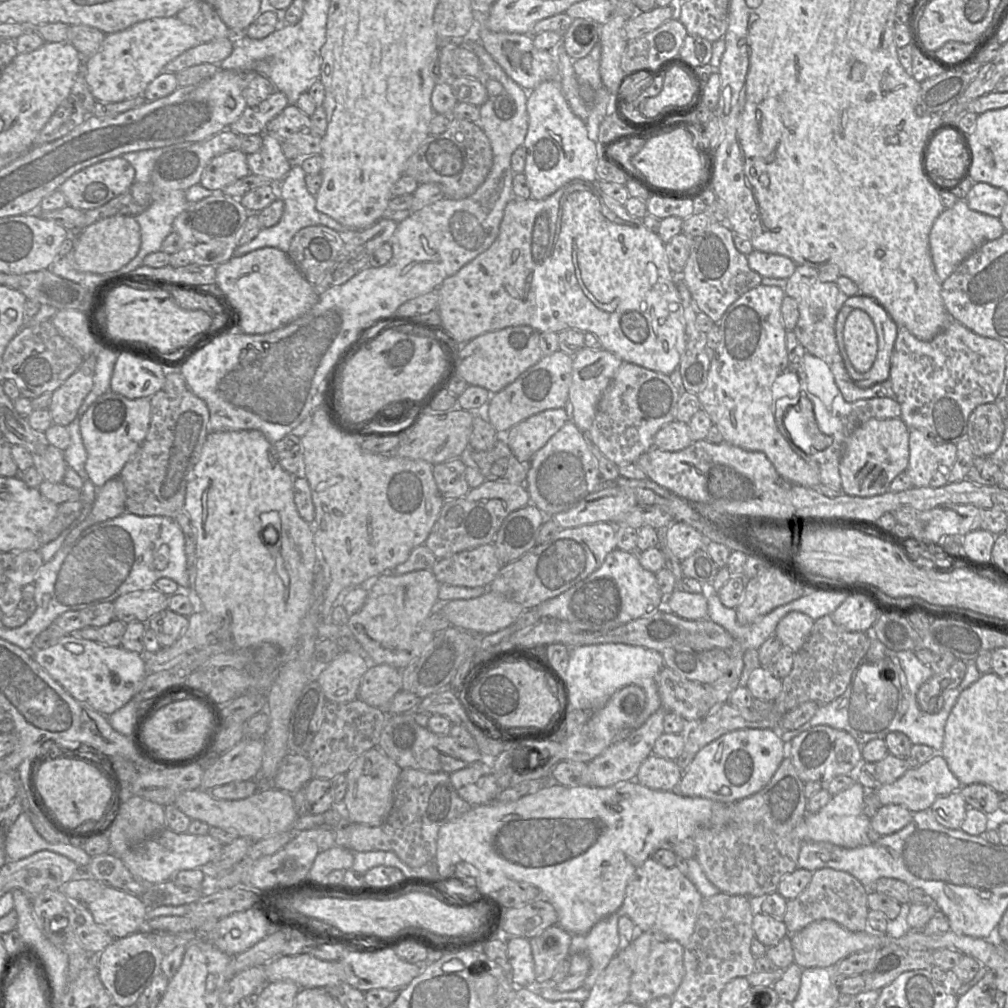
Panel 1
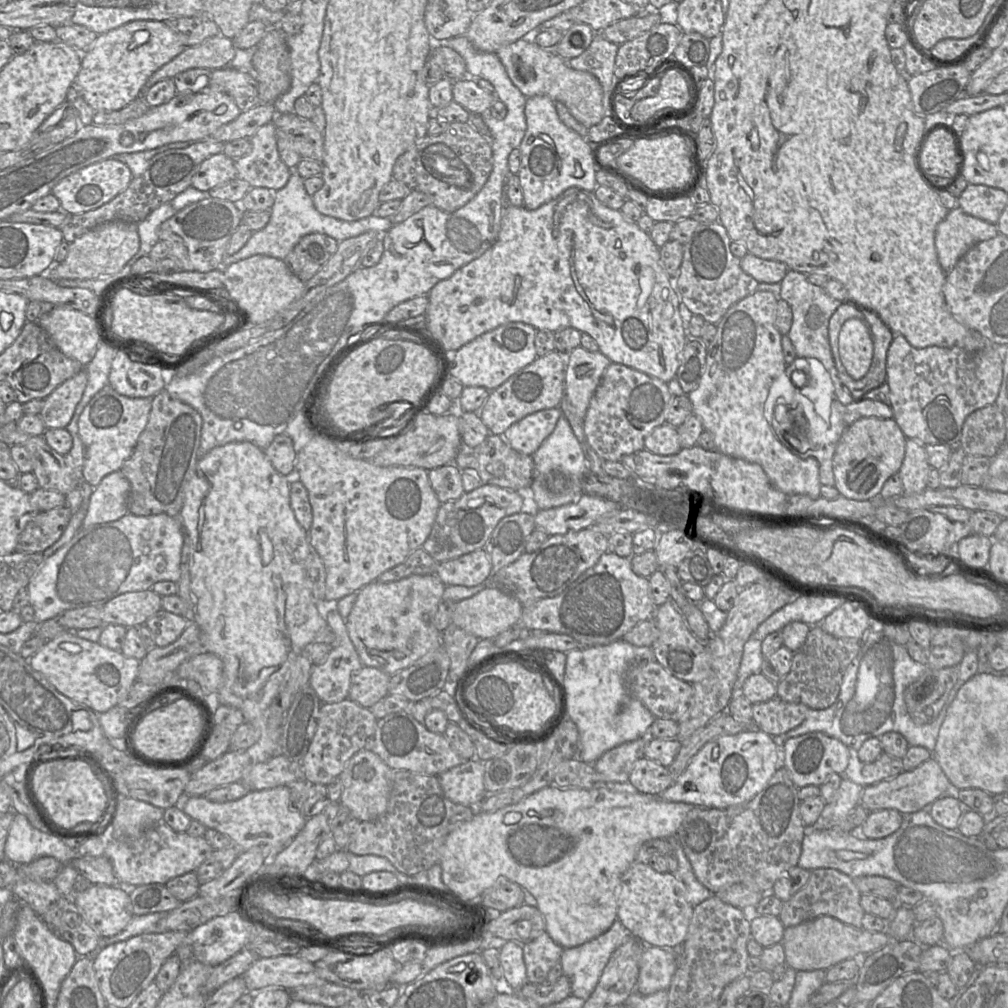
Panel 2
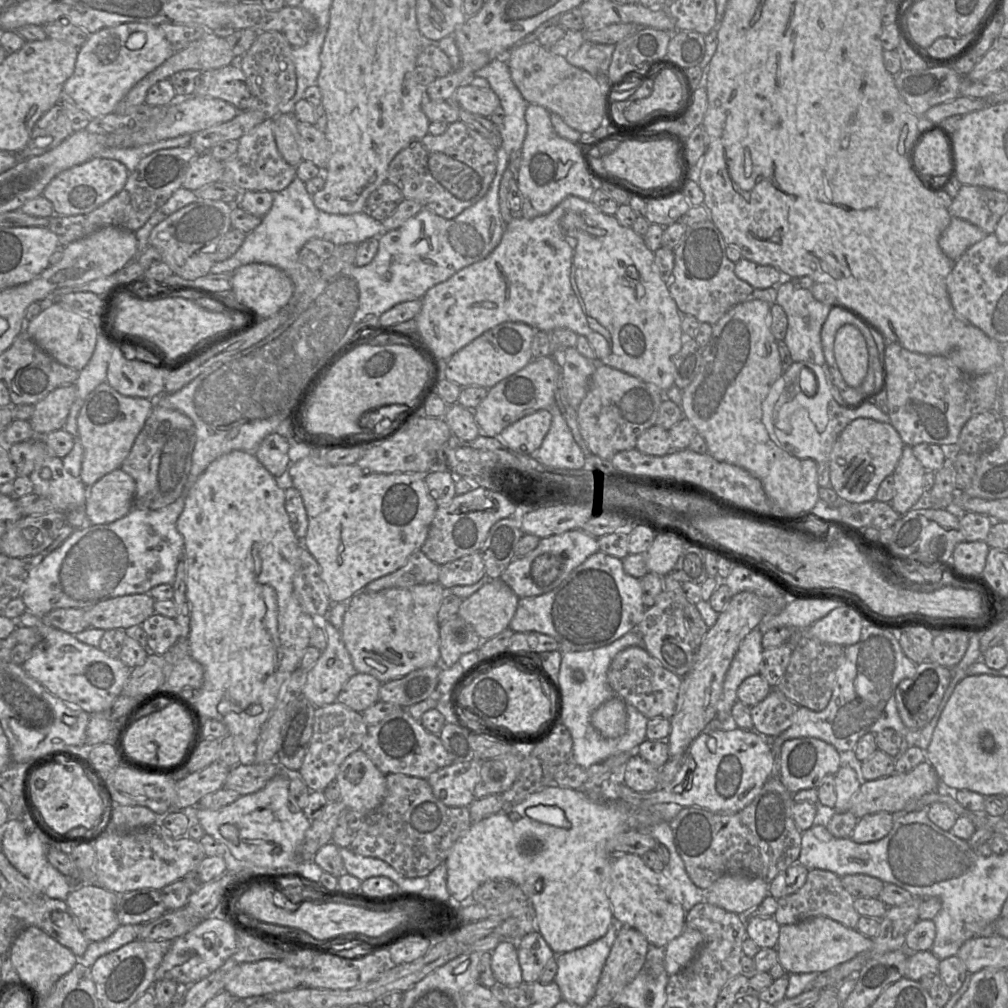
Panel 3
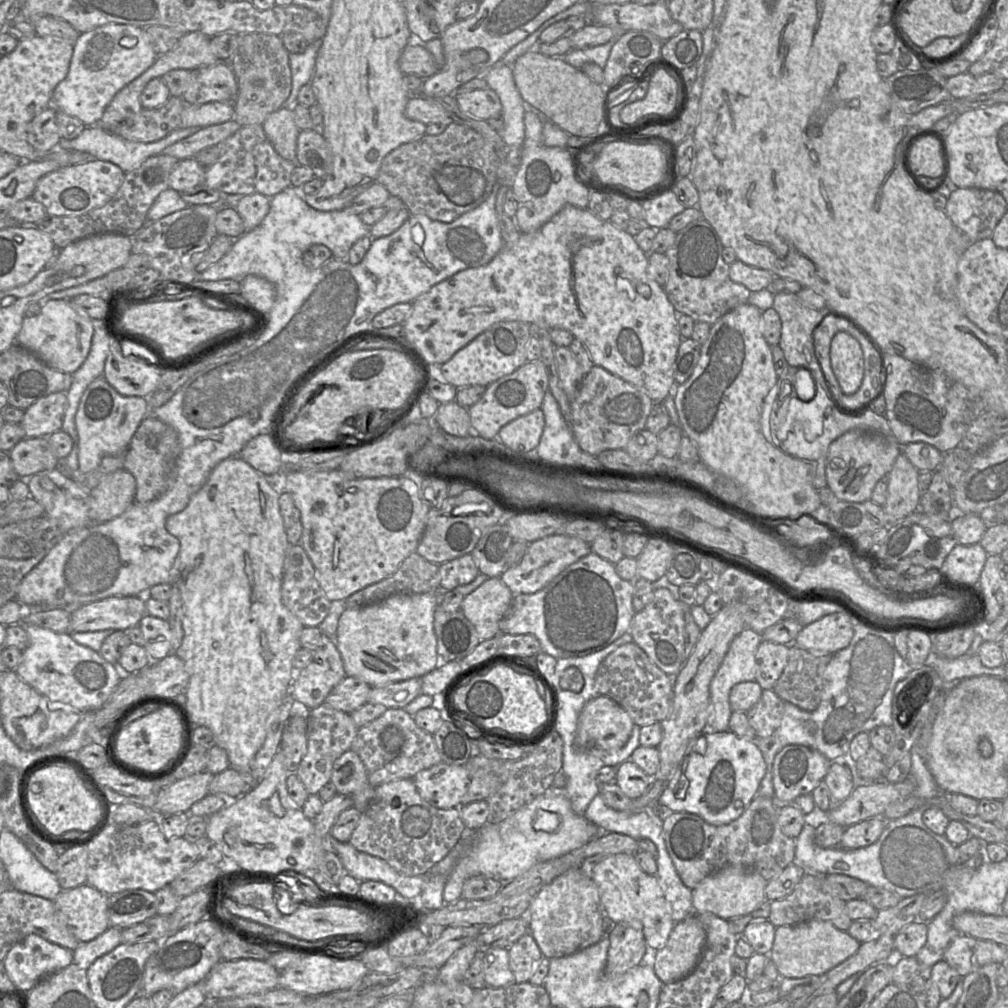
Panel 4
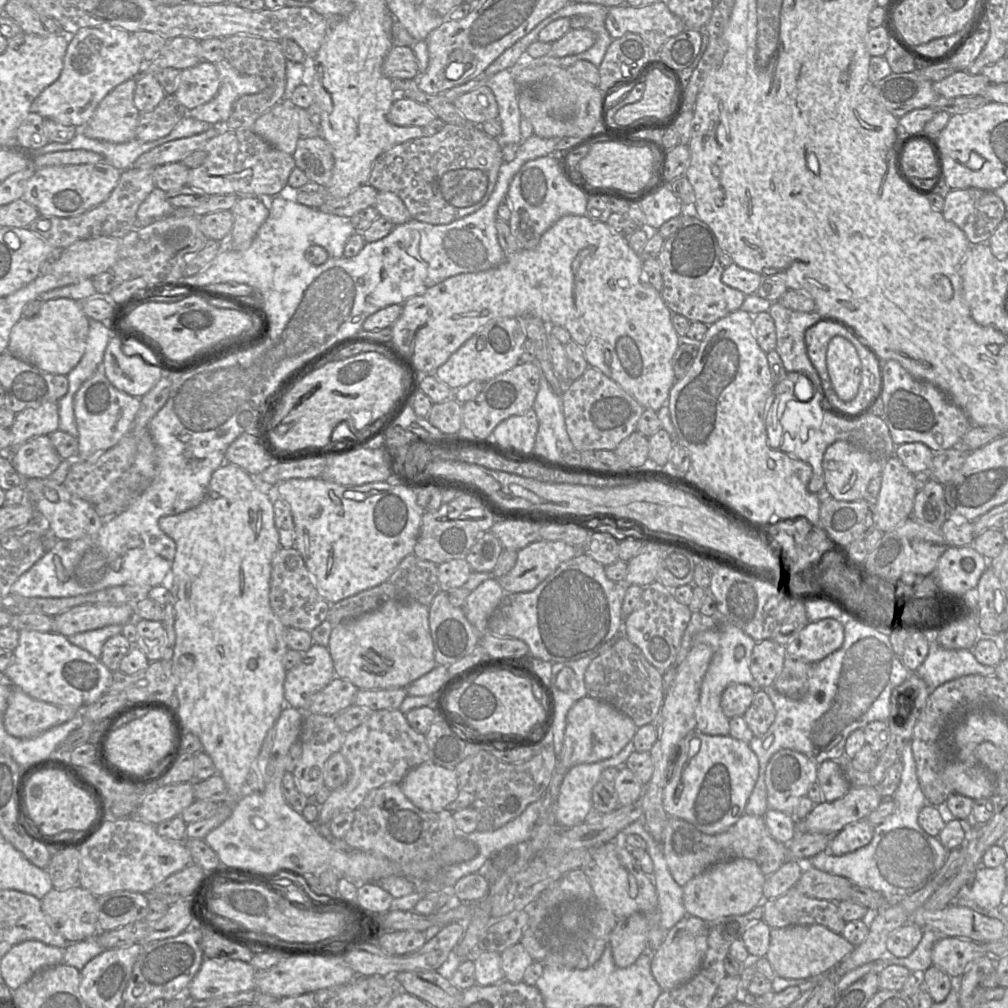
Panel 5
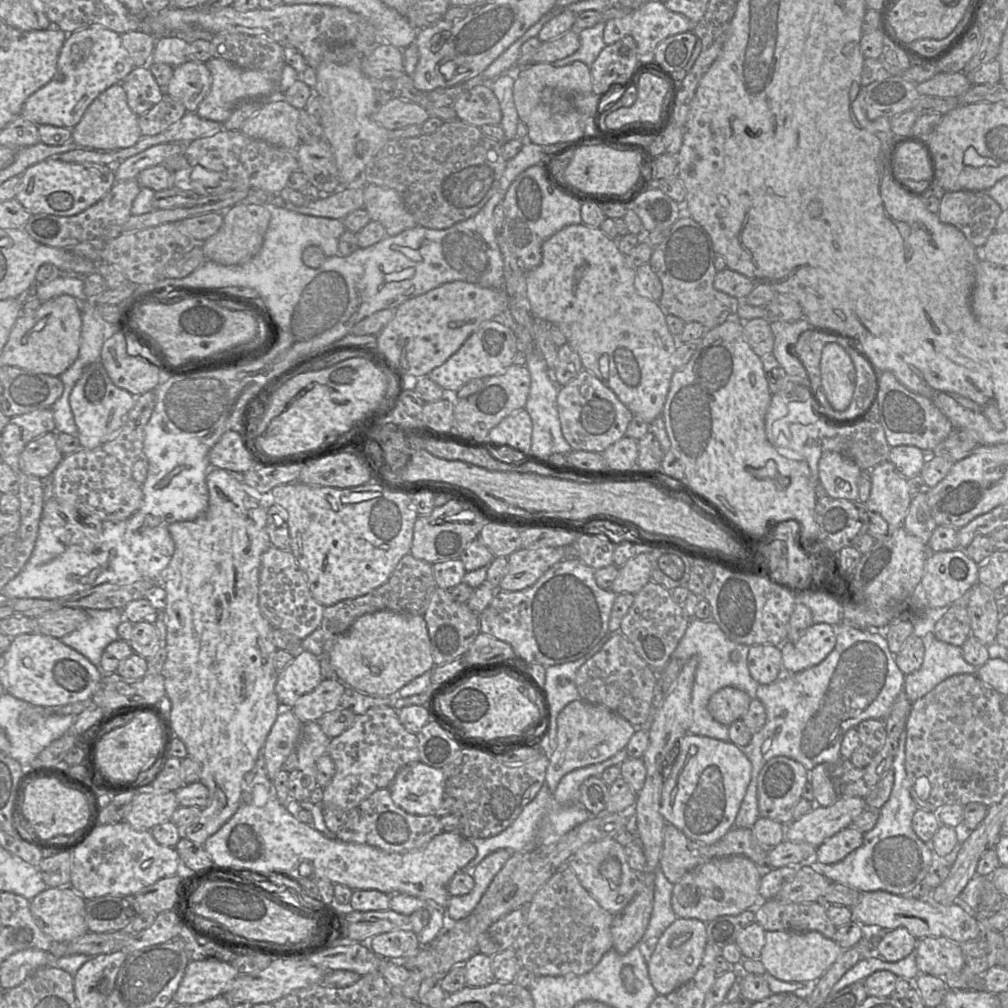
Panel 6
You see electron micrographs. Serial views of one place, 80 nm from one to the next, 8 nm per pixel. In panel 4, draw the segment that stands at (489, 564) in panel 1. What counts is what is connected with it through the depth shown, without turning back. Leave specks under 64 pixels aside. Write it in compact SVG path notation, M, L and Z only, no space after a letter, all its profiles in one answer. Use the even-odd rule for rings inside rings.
M471 554L439 565L439 572L440 591L442 592L471 583L480 573Z

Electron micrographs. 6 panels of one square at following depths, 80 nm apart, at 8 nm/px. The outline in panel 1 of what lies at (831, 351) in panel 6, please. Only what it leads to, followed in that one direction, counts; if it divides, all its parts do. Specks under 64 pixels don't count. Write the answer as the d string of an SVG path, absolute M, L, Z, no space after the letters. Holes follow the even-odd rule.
M854 309L847 317L843 341L847 356L860 373L873 365L878 349L877 333L870 316L861 309Z

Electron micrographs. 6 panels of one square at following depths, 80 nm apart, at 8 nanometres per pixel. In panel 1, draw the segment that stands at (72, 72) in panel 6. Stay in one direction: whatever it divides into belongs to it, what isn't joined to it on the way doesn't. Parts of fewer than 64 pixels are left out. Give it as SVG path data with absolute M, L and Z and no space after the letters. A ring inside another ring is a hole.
M176 16L154 18L106 34L98 52L85 58L86 81L96 101L121 102L141 95L163 68L199 41L195 29Z

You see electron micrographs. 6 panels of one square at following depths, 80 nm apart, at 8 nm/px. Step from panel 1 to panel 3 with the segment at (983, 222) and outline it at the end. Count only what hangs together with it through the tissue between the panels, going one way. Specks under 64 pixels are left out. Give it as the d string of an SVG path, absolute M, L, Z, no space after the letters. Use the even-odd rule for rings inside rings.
M952 216L950 224L940 235L938 244L950 260L956 261L968 248L986 236L979 227Z

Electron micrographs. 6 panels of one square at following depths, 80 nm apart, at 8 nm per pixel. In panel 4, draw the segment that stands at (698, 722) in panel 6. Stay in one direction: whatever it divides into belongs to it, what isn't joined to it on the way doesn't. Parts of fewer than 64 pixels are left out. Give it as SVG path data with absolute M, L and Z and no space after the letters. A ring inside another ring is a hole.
M746 627L731 642L729 650L710 684L710 714L707 721L709 730L716 732L729 730L730 717L732 714L729 702L730 691L736 684L755 681L756 652L761 641L762 635Z

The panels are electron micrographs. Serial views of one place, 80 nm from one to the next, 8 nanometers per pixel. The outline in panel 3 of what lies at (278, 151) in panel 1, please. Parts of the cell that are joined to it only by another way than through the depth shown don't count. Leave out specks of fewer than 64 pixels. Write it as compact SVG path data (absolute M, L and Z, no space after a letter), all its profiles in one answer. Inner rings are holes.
M265 119L238 139L237 152L223 162L224 171L220 181L237 186L243 191L268 191L277 193L285 189L296 177L296 167L289 165L278 152L273 120Z

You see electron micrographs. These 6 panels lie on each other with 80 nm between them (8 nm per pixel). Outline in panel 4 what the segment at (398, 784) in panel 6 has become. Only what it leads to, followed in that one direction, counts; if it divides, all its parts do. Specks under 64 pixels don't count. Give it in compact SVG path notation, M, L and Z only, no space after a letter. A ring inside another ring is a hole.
M439 763L419 771L413 778L419 795L439 809L459 808L470 782L466 765Z

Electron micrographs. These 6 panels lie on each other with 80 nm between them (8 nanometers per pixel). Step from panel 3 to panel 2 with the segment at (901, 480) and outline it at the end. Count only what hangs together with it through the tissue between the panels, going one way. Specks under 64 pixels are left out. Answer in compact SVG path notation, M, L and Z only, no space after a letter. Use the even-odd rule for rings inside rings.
M907 439L904 460L898 471L903 483L902 495L918 494L926 490L931 469L925 445L918 440Z

